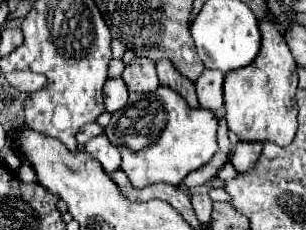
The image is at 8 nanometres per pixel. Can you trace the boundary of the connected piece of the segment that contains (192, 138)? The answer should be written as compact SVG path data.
M159 86L155 92L129 94L129 102L111 116L105 136L119 148L121 170L135 188L155 182L179 186L189 172L205 166L217 152L217 118L211 110L189 108L177 92Z

